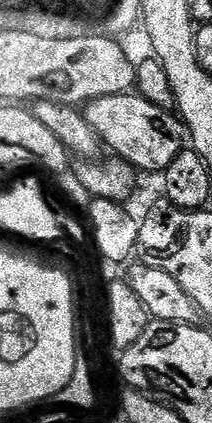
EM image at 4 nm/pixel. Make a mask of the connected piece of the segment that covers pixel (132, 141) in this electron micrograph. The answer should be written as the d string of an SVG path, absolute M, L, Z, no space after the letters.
M122 92L121 94L113 94L109 98L91 100L82 109L82 114L89 126L93 126L100 145L102 145L104 149L112 148L112 150L115 151L112 153L114 153L118 159L124 160L140 173L156 172L156 174L162 174L167 171L169 162L173 162L173 158L177 158L177 154L184 151L185 125L183 121L179 119L174 111L153 106L151 102L138 94Z

